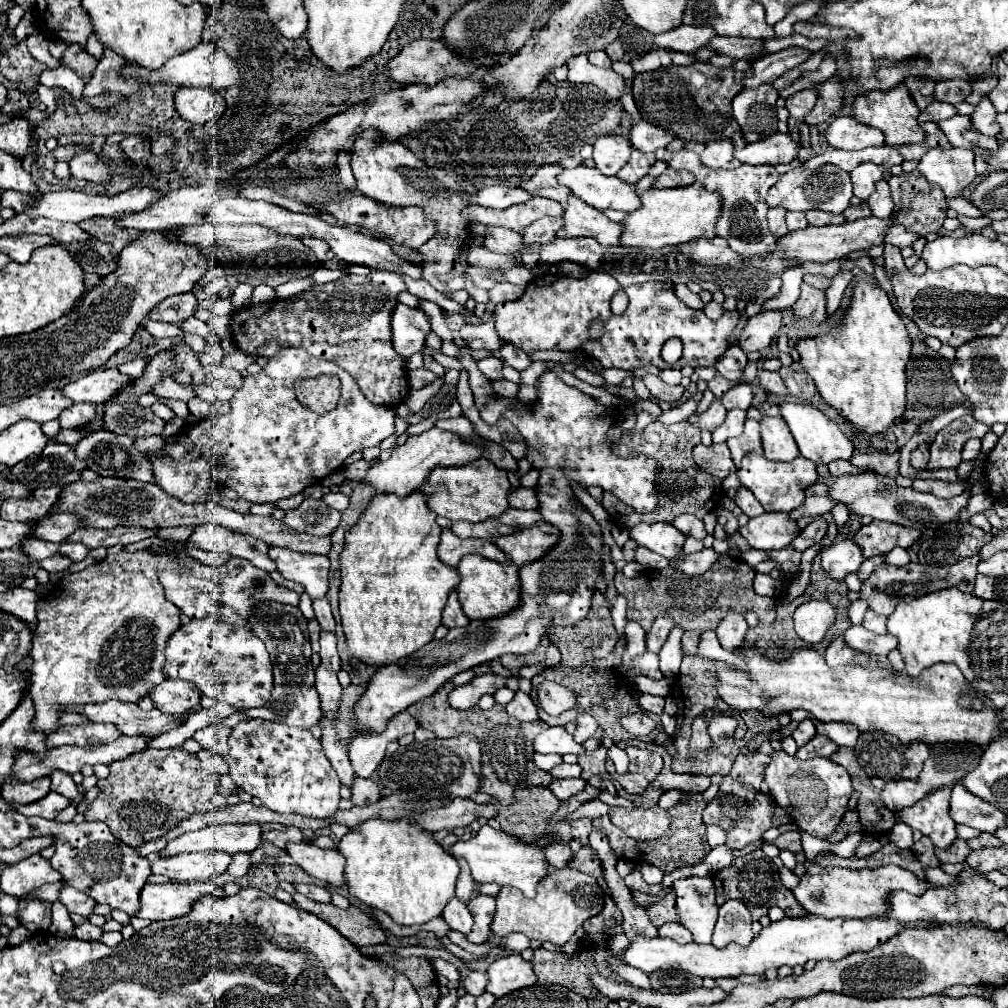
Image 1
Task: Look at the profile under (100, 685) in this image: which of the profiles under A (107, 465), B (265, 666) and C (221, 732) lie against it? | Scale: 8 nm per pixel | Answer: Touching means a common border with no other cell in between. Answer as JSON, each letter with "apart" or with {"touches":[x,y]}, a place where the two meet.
{"A":"apart","B":{"touches":[164,651]},"C":"apart"}

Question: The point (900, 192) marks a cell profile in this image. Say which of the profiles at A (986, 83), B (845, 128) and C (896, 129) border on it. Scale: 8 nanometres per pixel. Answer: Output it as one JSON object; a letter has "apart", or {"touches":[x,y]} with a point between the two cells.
{"A":"apart","B":"apart","C":"apart"}

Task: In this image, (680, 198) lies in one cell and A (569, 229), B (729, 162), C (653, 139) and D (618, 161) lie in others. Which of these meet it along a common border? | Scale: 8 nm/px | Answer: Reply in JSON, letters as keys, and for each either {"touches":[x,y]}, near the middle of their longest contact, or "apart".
{"A":{"touches":[620,235]},"B":"apart","C":"apart","D":"apart"}

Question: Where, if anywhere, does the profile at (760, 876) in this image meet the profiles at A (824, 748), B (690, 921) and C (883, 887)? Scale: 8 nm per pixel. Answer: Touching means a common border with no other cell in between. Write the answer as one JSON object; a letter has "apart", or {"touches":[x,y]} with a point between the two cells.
{"A":"apart","B":{"touches":[715,890]},"C":{"touches":[798,901]}}

